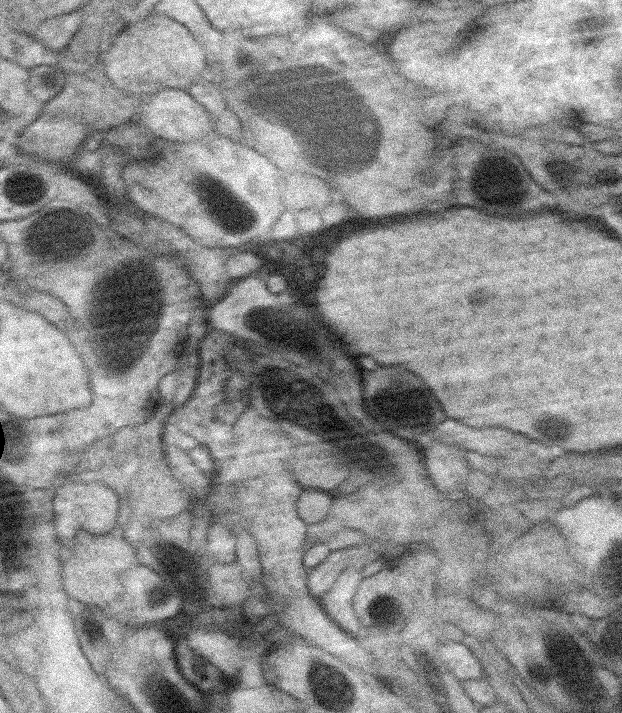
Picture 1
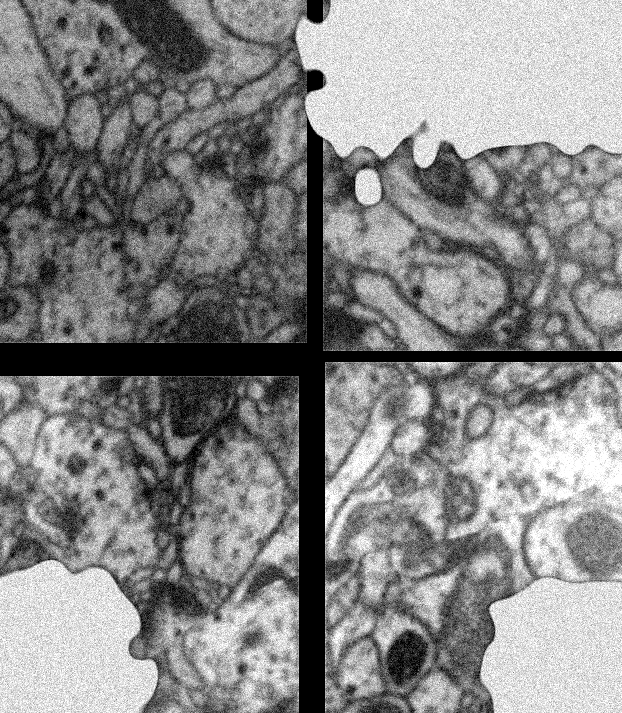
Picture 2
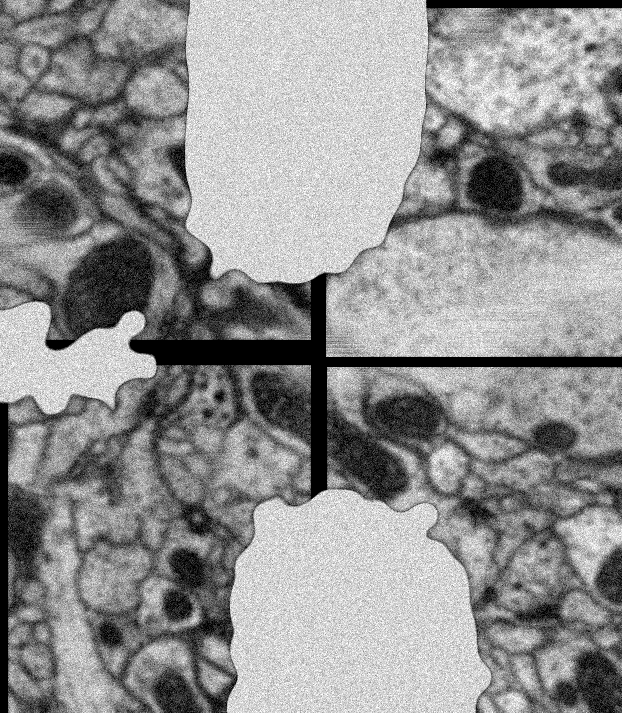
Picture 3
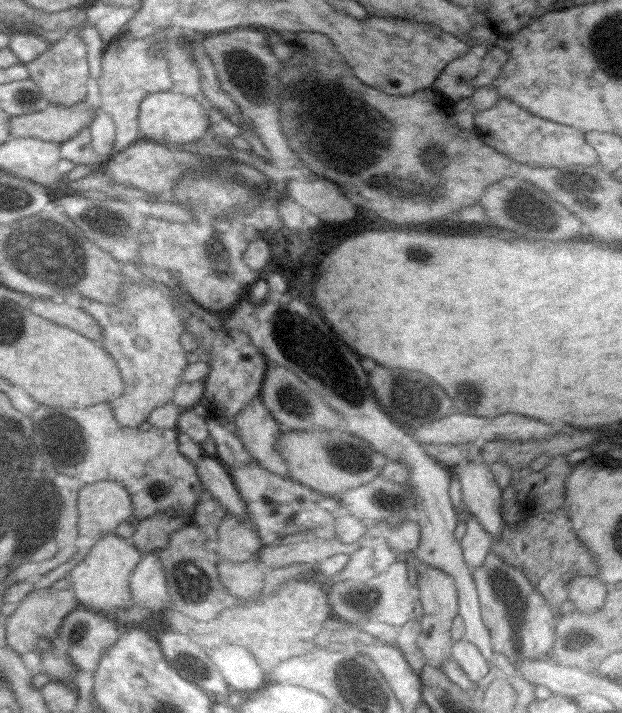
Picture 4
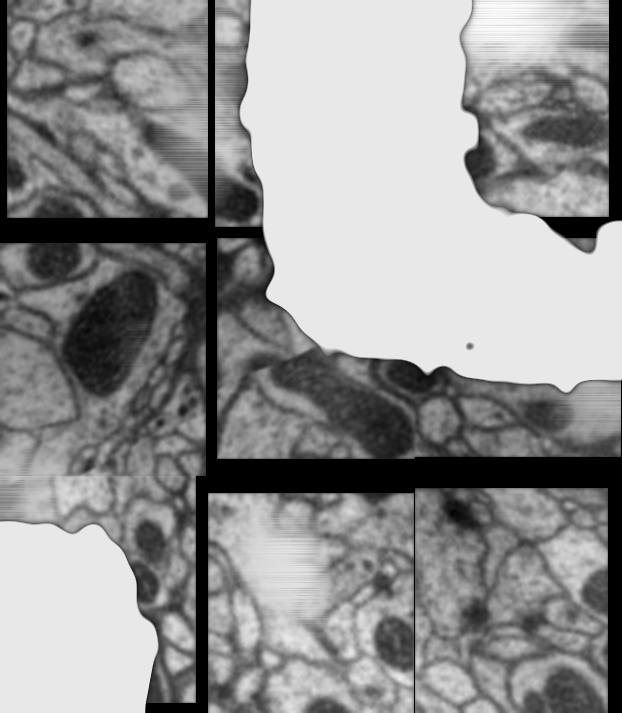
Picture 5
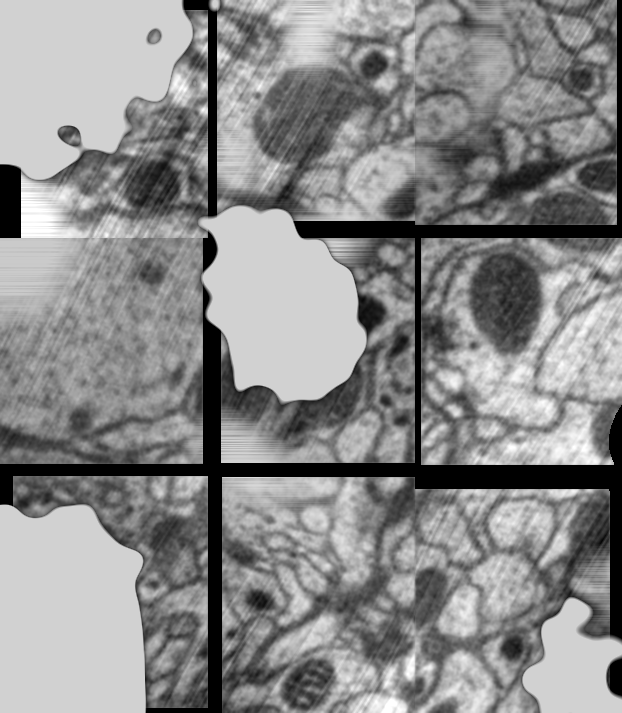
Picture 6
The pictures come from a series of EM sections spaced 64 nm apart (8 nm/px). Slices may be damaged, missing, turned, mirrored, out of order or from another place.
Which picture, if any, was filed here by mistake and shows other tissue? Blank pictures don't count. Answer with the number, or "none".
2

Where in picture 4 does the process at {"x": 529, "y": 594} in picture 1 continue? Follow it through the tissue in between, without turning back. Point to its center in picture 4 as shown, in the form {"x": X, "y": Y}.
{"x": 545, "y": 546}

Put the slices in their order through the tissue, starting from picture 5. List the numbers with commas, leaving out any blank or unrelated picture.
5, 3, 1, 6, 4

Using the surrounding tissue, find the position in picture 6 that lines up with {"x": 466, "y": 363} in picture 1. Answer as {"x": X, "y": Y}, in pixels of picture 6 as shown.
{"x": 164, "y": 345}

